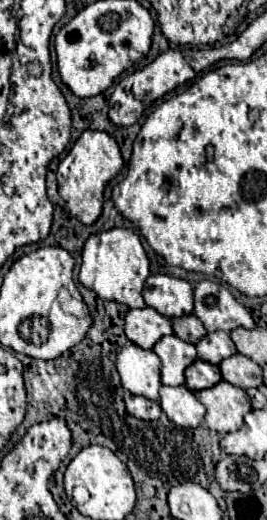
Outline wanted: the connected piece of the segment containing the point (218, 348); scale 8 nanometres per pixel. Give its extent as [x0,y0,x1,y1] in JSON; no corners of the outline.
[195,331,237,365]

